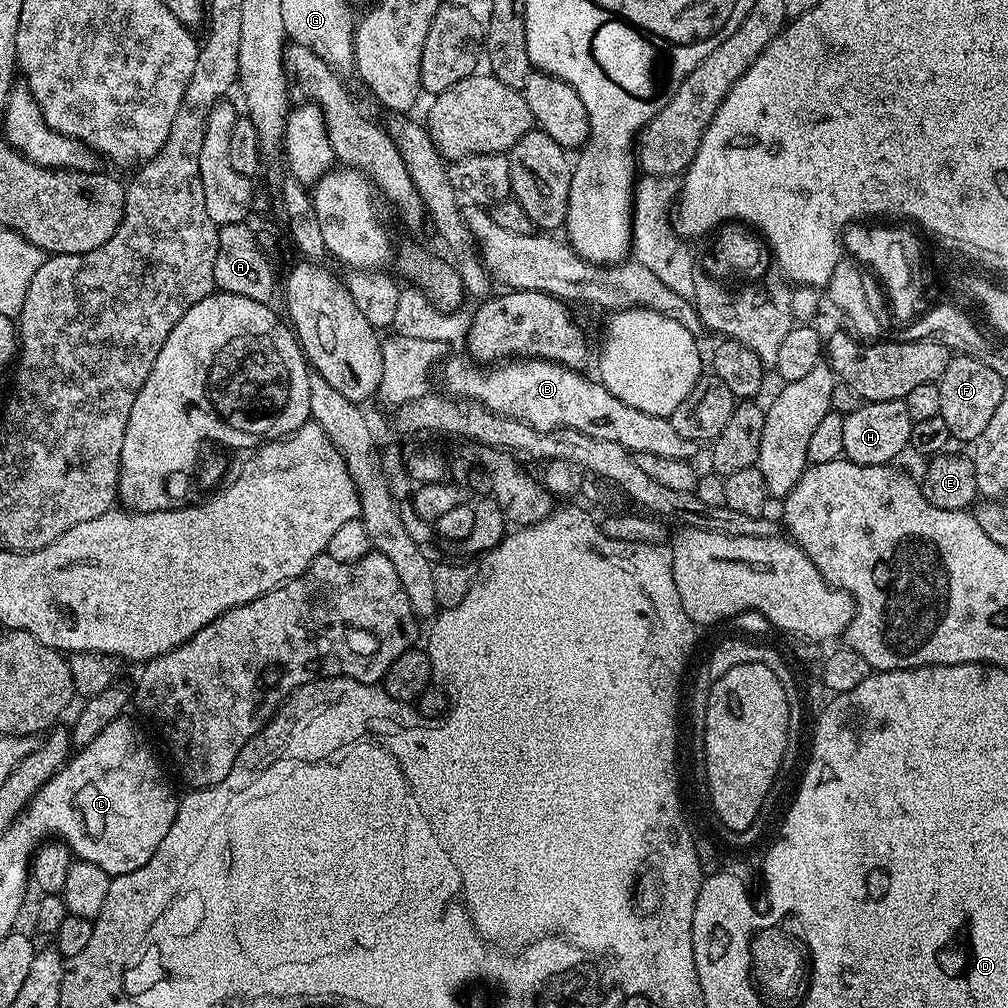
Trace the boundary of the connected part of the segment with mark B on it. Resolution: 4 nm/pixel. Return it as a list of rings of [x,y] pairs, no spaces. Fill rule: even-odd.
[[[449,355],[443,361],[444,366],[444,388],[443,391],[449,397],[459,398],[464,402],[475,402],[510,418],[518,418],[539,432],[549,432],[559,428],[578,430],[582,434],[590,434],[590,438],[606,438],[606,442],[618,442],[618,446],[627,448],[635,454],[645,451],[658,454],[664,458],[688,460],[695,454],[698,448],[697,441],[682,438],[674,430],[671,419],[666,416],[655,416],[654,414],[642,414],[642,410],[634,410],[634,406],[626,406],[599,379],[583,376],[583,371],[567,368],[561,364],[555,364],[553,360],[534,360],[531,358],[509,358],[503,362],[497,362],[485,371],[479,363],[473,362],[467,355]]]

